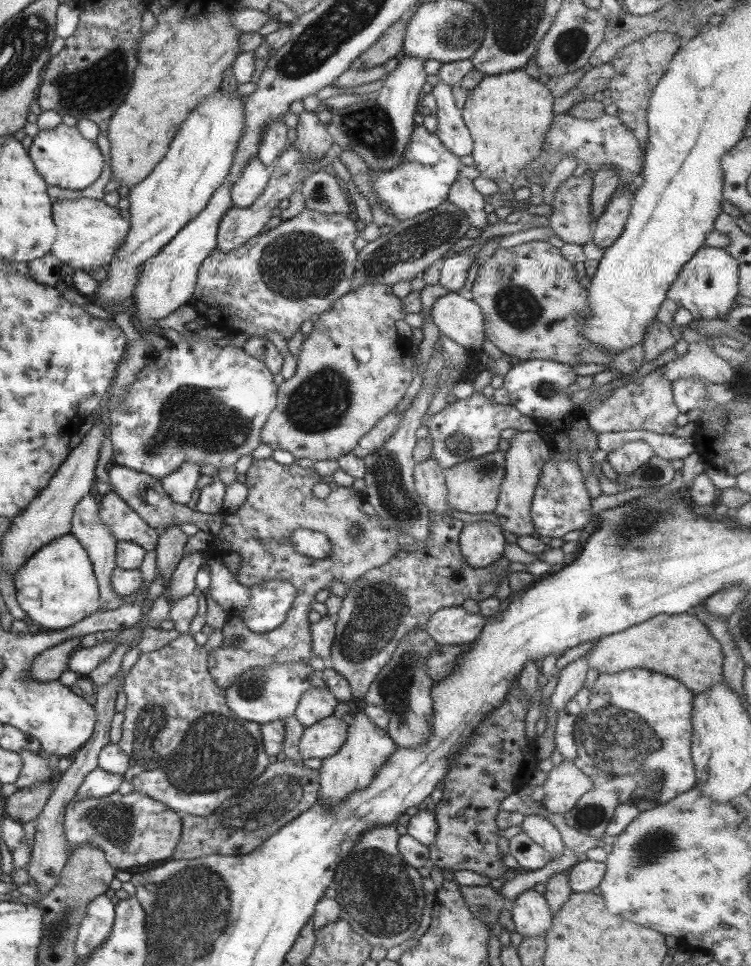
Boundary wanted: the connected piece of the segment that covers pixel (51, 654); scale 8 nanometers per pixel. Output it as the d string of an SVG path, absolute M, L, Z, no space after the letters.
M70 637L38 655L29 670L32 680L52 682L69 668L70 657L81 648L82 637Z

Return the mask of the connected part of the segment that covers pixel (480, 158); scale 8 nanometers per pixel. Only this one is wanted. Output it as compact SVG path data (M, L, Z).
M520 68L485 75L482 82L468 92L463 118L473 138L471 155L480 177L490 180L502 178L512 185L523 168L542 154L545 136L555 118L554 101L547 85Z

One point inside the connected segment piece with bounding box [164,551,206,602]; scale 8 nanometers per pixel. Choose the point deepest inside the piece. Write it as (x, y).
(182, 584)

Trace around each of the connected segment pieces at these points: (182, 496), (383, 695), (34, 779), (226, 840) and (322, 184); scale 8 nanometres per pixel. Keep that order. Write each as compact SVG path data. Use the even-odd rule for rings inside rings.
M186 462L176 472L161 480L162 487L174 502L187 505L192 500L192 492L197 488L201 475L200 466L193 462Z
M409 632L397 649L393 652L392 658L379 672L379 675L370 685L370 689L364 697L367 705L380 706L388 713L390 722L387 727L388 736L398 748L414 749L424 740L431 737L430 714L434 707L432 700L432 679L426 674L426 658L431 655L431 650L437 642L426 632Z
M18 750L22 759L22 768L18 778L15 780L17 788L29 787L31 784L46 781L54 783L54 775L50 769L51 760L41 755L30 752L30 750Z
M286 758L283 762L267 764L258 779L254 779L242 792L227 797L208 817L178 812L183 830L172 853L174 860L190 860L214 853L224 856L244 856L279 832L288 822L310 810L317 804L320 773L318 769L294 763Z
M323 169L310 173L302 182L299 190L304 198L306 209L346 217L353 211L353 204L347 191L344 191L336 178Z

